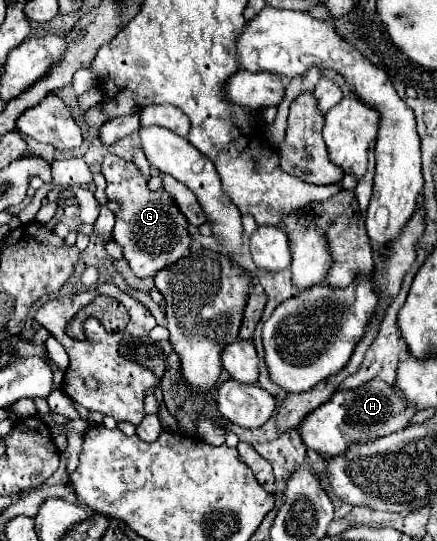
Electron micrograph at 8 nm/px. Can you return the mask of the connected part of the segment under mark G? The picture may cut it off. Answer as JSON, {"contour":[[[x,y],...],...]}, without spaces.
{"contour":[[[116,155],[104,157],[102,175],[108,183],[108,199],[118,201],[120,205],[120,213],[116,213],[114,241],[124,247],[124,259],[130,263],[132,271],[138,277],[154,277],[162,267],[168,267],[190,253],[188,221],[166,191],[148,191],[146,179],[138,171],[138,167]]]}

